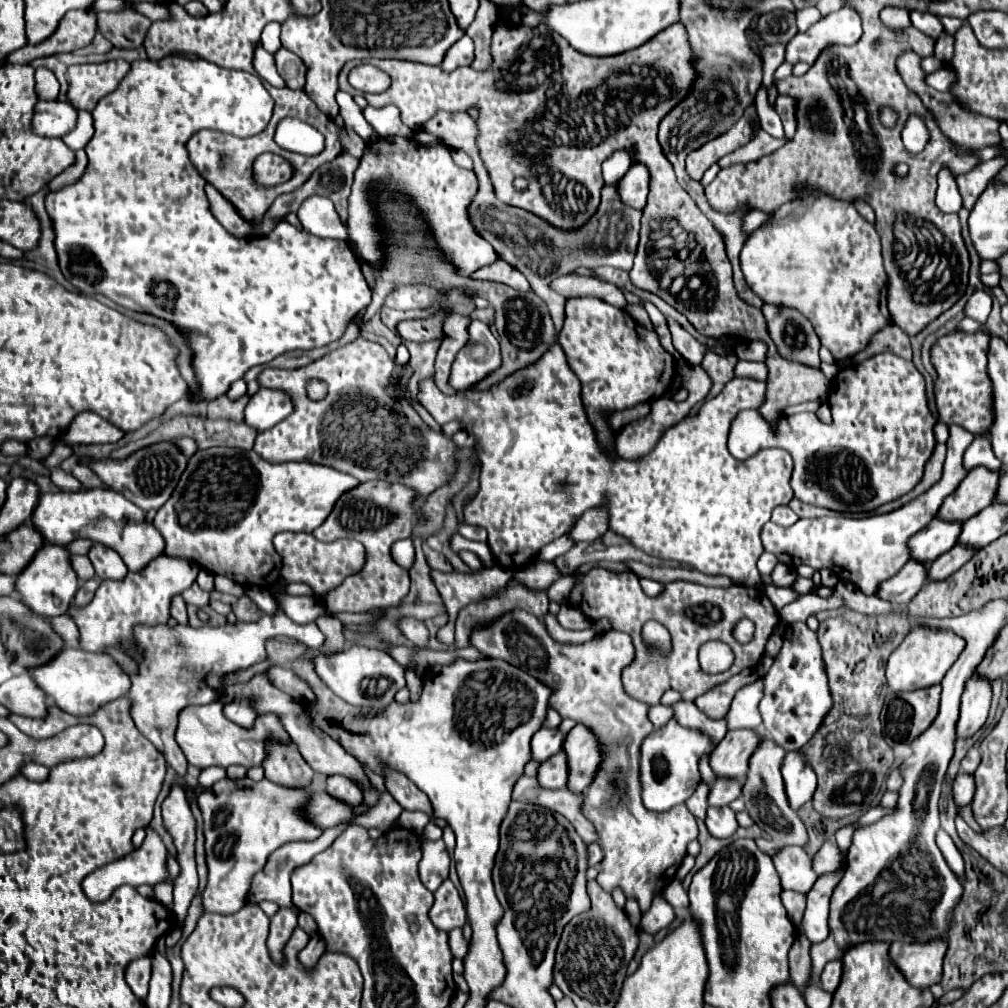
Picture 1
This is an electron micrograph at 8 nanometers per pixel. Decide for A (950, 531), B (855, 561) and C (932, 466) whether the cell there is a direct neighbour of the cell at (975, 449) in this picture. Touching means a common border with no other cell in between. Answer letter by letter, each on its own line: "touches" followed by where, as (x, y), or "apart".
A: apart
B: touches (963, 455)
C: apart

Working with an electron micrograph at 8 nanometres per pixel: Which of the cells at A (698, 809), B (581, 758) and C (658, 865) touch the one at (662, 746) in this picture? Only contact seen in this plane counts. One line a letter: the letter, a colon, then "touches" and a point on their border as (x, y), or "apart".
A: touches (693, 792)
B: apart
C: touches (641, 783)

